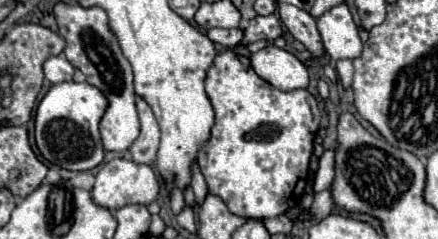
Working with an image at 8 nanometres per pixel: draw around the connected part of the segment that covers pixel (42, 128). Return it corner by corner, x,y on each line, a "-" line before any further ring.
60,82
54,84
42,102
36,108
36,146
40,154
50,162
66,170
92,170
104,160
104,148
100,142
100,132
98,132
98,122
102,120
106,112
108,100
104,94
82,82

